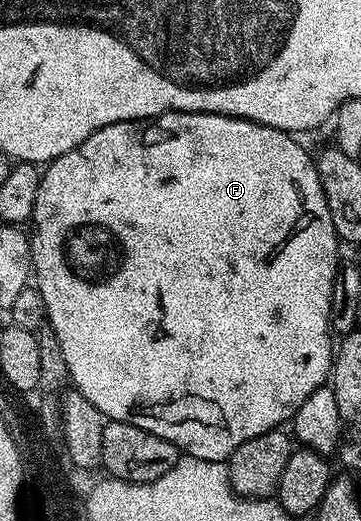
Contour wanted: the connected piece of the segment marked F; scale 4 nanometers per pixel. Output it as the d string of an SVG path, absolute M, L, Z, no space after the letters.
M172 110L170 114L160 114L154 120L109 124L90 134L84 142L77 144L77 148L46 163L37 188L37 204L33 208L29 223L33 285L38 290L47 309L46 321L50 322L53 332L57 336L57 344L61 344L61 356L65 356L70 385L78 390L81 396L85 396L85 400L89 400L89 404L93 404L93 408L100 410L104 419L112 422L137 424L137 428L145 428L145 432L153 432L153 436L161 436L165 440L169 440L180 452L192 458L226 463L233 451L241 448L241 444L245 444L245 440L253 440L253 436L261 436L265 432L280 429L284 424L290 423L301 408L301 404L305 404L305 400L309 400L309 396L313 396L313 392L318 386L322 386L328 381L333 365L333 342L331 346L333 335L329 308L333 296L335 273L339 271L341 265L341 259L339 259L341 239L333 228L333 220L329 216L329 204L325 204L325 192L321 188L321 180L315 167L315 158L307 155L306 148L295 138L298 137L292 136L286 130L262 126L244 118L230 118L224 114L190 114Z

